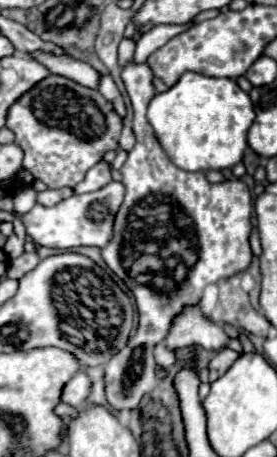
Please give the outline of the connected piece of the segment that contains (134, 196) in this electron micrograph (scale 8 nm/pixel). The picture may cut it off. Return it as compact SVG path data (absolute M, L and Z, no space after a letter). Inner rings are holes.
M193 23L157 25L151 31L147 31L145 35L141 35L141 39L137 41L135 53L137 53L137 57L143 57L143 59L133 59L133 63L123 67L123 73L121 73L127 95L133 105L133 133L137 137L137 143L129 151L129 157L121 167L121 175L123 175L121 183L125 185L125 199L123 199L121 209L115 219L115 235L109 241L109 245L101 249L101 255L103 255L103 261L107 263L107 267L117 277L121 277L125 281L125 285L131 289L131 293L135 295L137 309L139 309L139 327L137 327L137 333L129 339L127 347L121 349L119 353L115 353L111 357L111 361L105 365L105 395L107 395L109 405L115 411L137 409L137 405L141 403L141 397L157 387L157 375L155 375L157 363L153 357L153 349L157 343L161 343L165 339L171 319L177 313L181 313L181 309L185 305L199 303L203 289L207 285L245 271L253 259L253 253L249 247L249 235L253 229L251 227L253 203L251 203L249 187L241 179L209 183L205 179L205 173L189 173L189 171L175 167L171 163L171 159L165 155L165 151L161 149L161 145L153 133L153 127L145 117L147 105L155 95L155 87L153 87L153 73L151 73L149 65L145 65L143 61L147 61L145 57L149 57L153 51L163 47L171 37L183 33L191 25ZM141 273L163 273L165 277L157 277L159 283L139 283L135 277Z

